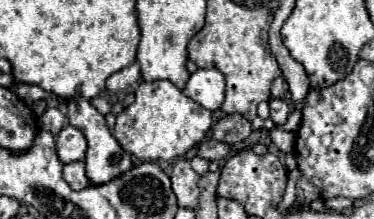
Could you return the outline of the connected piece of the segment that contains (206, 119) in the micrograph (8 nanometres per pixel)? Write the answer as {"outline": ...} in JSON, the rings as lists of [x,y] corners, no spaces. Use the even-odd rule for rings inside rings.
{"outline":[[[168,80],[142,82],[136,100],[116,116],[112,130],[118,144],[140,160],[172,160],[200,144],[212,126],[212,116]]]}

